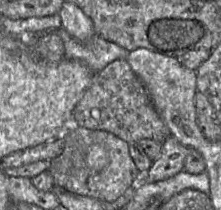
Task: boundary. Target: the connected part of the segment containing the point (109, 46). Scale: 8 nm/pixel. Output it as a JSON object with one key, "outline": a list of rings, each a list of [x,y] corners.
{"outline":[[[63,28],[55,30],[55,32],[63,41],[65,58],[84,63],[93,73],[103,70],[113,61],[126,59],[129,53],[116,43],[100,37],[95,37],[88,42],[81,42],[73,38]]]}

